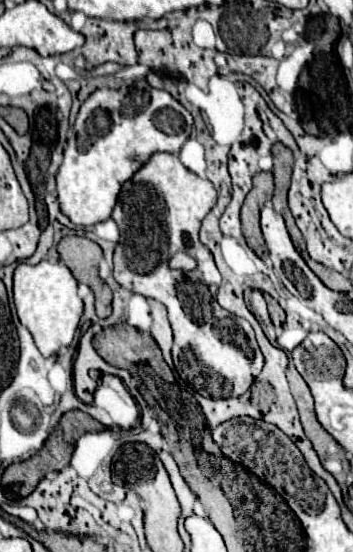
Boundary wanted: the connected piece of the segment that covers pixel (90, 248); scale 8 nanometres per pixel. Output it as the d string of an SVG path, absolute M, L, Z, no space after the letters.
M65 236L57 244L57 252L61 260L67 264L67 268L71 268L77 282L87 284L95 292L97 316L107 318L111 314L111 288L103 284L103 280L97 274L103 250L85 236Z

